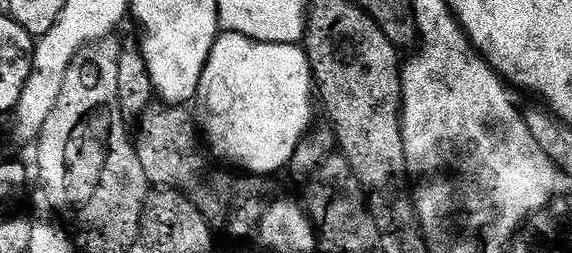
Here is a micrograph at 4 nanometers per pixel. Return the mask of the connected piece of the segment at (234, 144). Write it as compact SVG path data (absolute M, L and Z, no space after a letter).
M222 29L211 44L195 95L195 118L208 149L225 162L242 166L253 176L266 176L272 170L288 167L297 143L310 129L309 117L315 110L315 83L304 49L292 42L260 42L234 30Z

